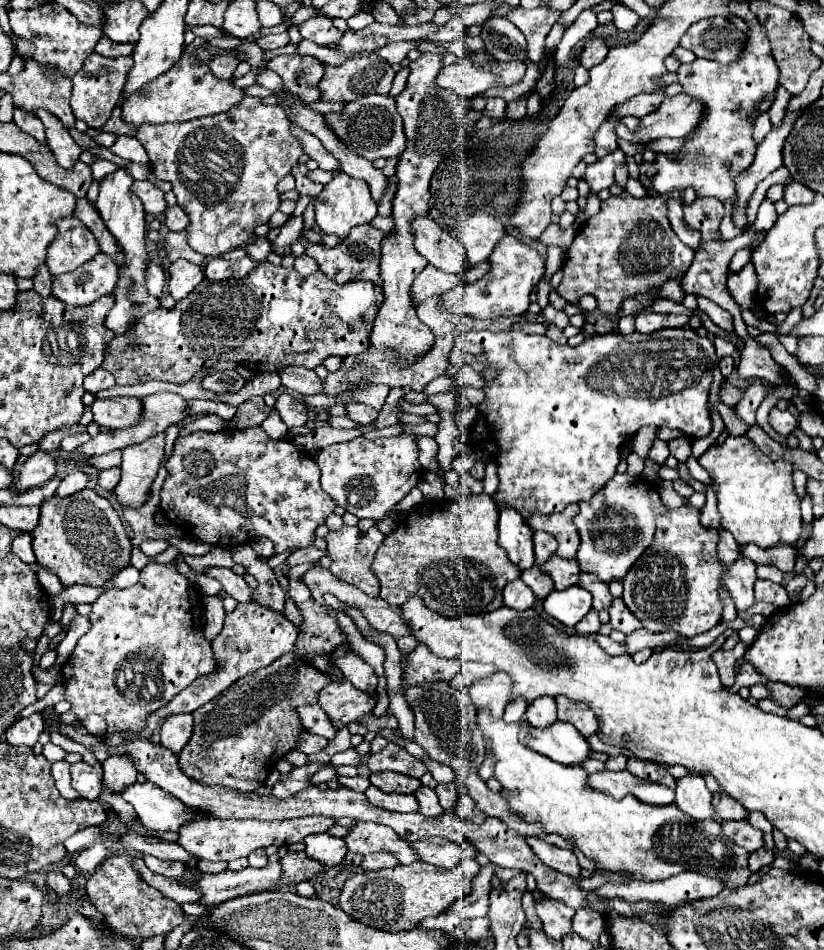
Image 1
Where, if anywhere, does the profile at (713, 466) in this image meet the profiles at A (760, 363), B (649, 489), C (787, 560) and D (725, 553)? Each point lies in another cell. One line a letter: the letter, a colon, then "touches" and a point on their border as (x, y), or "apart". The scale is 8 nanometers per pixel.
A: apart
B: apart
C: touches (768, 546)
D: touches (733, 536)

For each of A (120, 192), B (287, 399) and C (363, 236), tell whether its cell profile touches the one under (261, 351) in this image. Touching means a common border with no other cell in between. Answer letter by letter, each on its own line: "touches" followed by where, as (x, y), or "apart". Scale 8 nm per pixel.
A: touches (141, 318)
B: apart
C: touches (347, 282)

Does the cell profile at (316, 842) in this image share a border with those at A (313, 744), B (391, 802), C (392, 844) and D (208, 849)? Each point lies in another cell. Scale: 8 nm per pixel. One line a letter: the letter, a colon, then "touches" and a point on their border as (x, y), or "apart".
A: apart
B: apart
C: touches (346, 852)
D: touches (314, 833)

